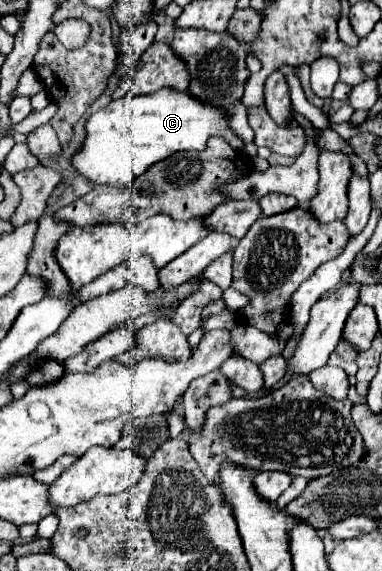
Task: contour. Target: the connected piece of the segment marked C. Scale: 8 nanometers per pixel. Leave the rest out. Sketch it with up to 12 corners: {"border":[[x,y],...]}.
{"border":[[189,92],[111,100],[75,168],[127,186],[151,164],[245,142],[229,110]]}

